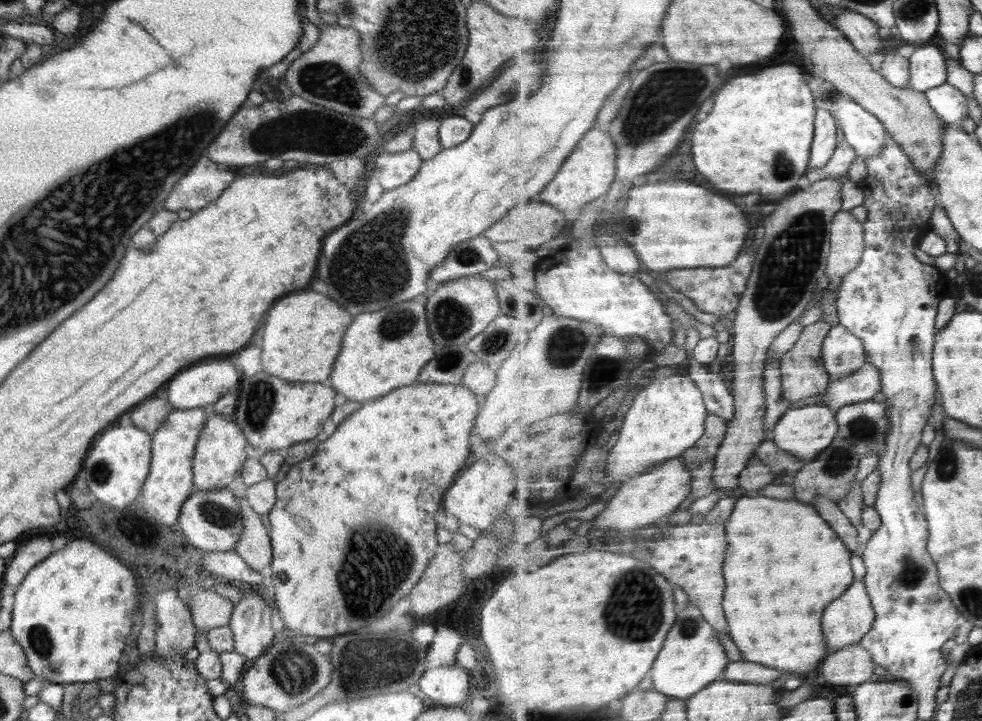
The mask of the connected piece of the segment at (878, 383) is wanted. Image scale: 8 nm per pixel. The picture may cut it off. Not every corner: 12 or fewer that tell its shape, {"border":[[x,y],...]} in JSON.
{"border":[[869,363],[832,380],[826,404],[839,411],[883,392],[882,371]]}

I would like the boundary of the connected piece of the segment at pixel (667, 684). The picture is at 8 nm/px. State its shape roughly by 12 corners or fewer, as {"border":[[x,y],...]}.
{"border":[[689,602],[648,674],[688,700],[731,663],[714,625]]}

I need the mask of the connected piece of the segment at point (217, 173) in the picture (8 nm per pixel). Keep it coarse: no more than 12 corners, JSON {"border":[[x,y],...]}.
{"border":[[202,156],[172,187],[162,208],[201,210],[233,179]]}

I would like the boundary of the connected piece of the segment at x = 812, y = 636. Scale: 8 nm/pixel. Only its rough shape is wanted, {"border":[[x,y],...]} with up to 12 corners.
{"border":[[739,499],[731,638],[805,677],[852,552],[814,506]]}

